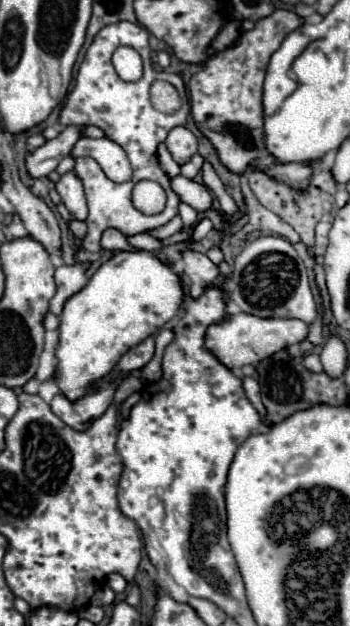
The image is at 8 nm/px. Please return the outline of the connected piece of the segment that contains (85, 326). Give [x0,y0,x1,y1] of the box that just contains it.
[54,253,182,399]

